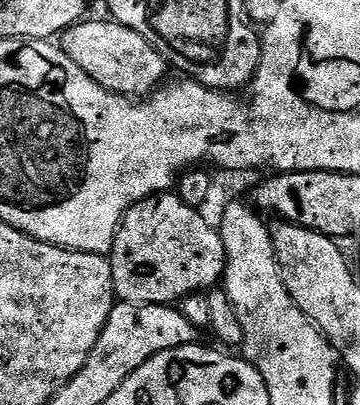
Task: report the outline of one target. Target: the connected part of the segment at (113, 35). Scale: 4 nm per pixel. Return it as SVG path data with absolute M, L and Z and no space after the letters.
M83 20L75 24L71 30L61 35L62 51L96 84L100 84L113 94L124 94L142 100L153 95L167 81L168 63L140 32L132 32L132 28L122 26L113 20L106 22L90 22Z

